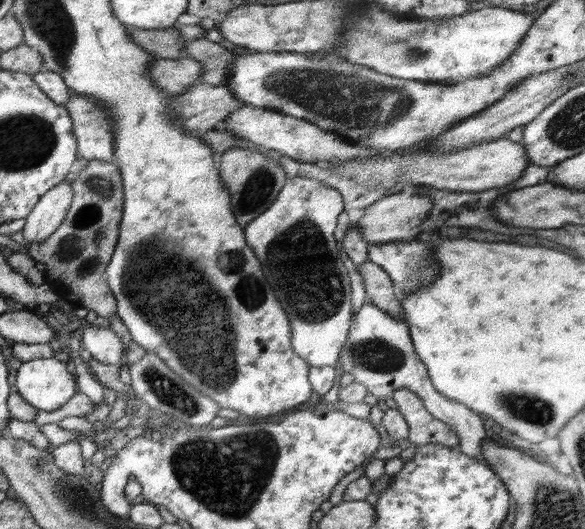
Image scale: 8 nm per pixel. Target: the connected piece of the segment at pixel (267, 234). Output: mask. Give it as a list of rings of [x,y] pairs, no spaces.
[[[299,176],[287,180],[271,206],[245,226],[245,240],[288,317],[291,348],[310,366],[333,366],[339,360],[354,316],[351,278],[333,235],[343,210],[337,190]]]

